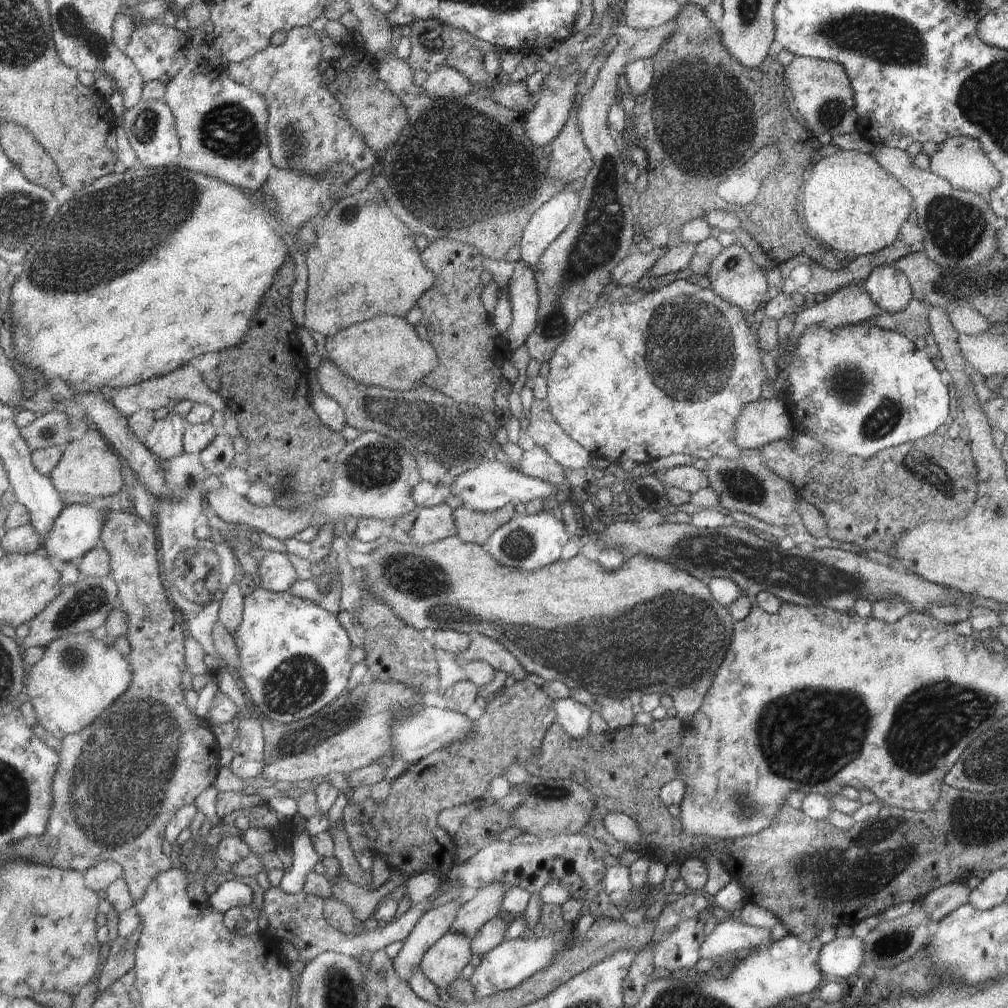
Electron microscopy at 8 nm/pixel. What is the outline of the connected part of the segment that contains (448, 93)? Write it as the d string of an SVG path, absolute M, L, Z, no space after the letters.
M449 66L439 68L435 73L428 75L423 88L433 98L451 100L466 97L476 90L476 87L462 72Z

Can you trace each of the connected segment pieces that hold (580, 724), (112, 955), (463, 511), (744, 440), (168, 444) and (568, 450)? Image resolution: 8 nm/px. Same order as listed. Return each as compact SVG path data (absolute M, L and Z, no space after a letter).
M571 697L556 699L557 723L564 726L566 733L581 741L587 738L591 730L591 712L587 706Z
M142 925L129 938L118 936L110 942L108 957L96 980L95 998L103 991L109 990L115 981L125 976L135 966L136 948L142 936Z
M506 504L496 511L479 512L465 505L453 511L457 536L466 543L477 543L485 546L496 530L513 520L517 515L515 504Z
M761 398L740 408L733 441L741 449L758 449L769 442L789 441L795 433L781 398Z
M171 413L156 421L146 438L148 449L160 462L170 461L185 452L184 434L189 426L187 418Z
M534 398L526 416L529 424L523 436L529 436L535 444L545 447L565 469L589 471L589 462L593 459L590 450L581 446L557 422L547 399Z

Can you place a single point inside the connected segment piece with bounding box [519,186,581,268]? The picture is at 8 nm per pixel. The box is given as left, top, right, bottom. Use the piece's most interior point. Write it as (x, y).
(548, 223)

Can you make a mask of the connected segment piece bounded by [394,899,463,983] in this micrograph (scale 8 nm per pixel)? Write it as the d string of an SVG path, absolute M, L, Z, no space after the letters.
M457 899L429 910L415 925L394 958L395 970L404 981L410 982L416 971L421 968L425 953L450 931L462 906Z

